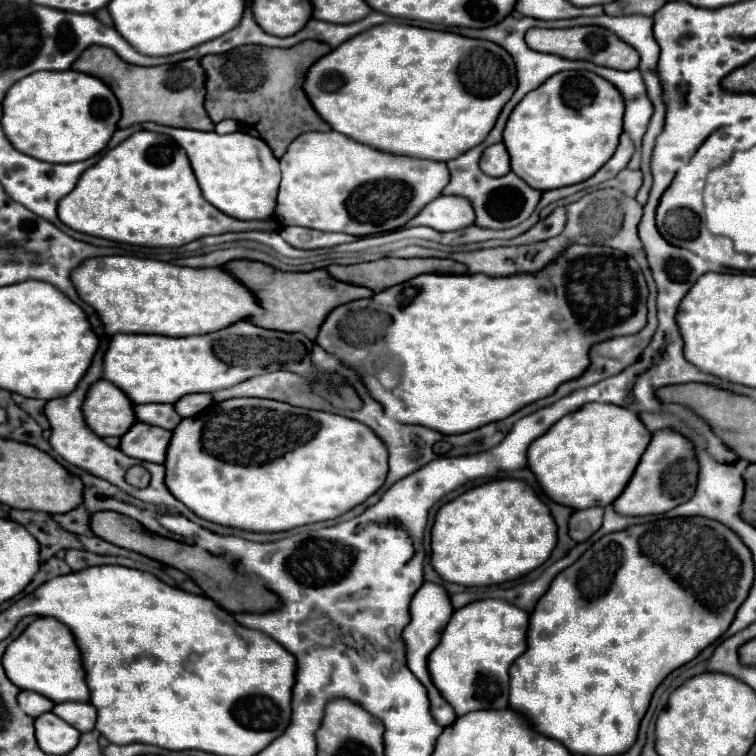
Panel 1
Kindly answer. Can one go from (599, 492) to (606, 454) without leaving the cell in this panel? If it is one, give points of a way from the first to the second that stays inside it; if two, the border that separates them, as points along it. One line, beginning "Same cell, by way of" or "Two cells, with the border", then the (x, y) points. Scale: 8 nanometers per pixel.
Same cell, by way of (592, 471)

